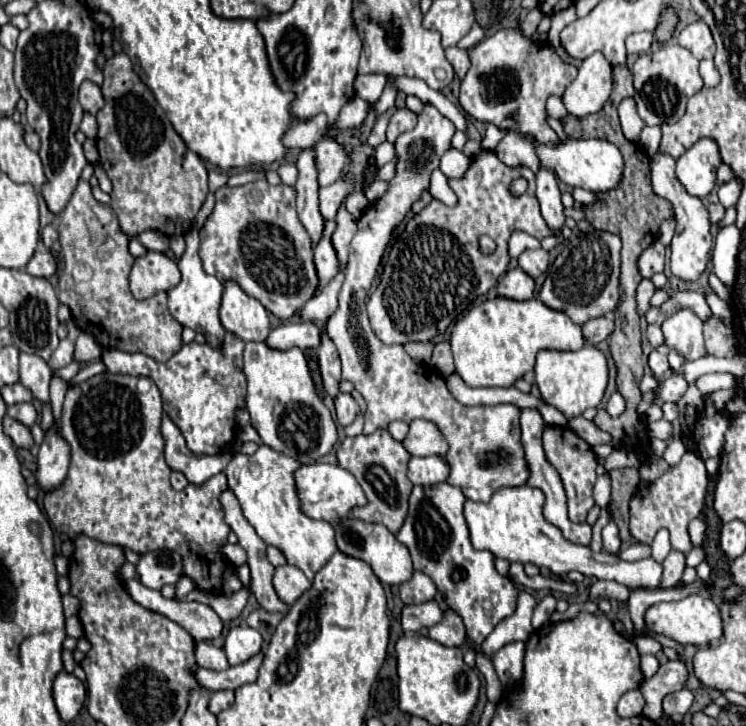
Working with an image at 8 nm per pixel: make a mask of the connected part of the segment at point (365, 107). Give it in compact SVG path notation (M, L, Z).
M354 96L340 112L340 120L336 122L338 128L352 128L352 126L360 126L366 118L370 110L370 102L360 98L360 96Z

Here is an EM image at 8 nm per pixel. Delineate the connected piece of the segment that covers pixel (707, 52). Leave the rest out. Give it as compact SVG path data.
M702 20L686 26L678 34L678 44L688 48L698 60L702 60L702 58L714 58L714 52L716 52L716 44L712 40L710 28Z

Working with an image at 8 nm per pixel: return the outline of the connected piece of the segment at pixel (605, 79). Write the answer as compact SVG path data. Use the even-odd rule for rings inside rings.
M600 54L588 56L578 68L578 76L566 88L562 102L578 118L598 112L612 90L612 64Z

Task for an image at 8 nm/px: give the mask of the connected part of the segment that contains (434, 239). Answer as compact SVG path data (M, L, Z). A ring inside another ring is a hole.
M482 150L464 178L450 180L452 190L458 196L454 208L432 200L420 214L416 214L406 230L394 240L380 286L368 300L368 318L374 334L384 344L408 344L428 342L438 332L446 330L480 294L486 294L506 272L510 254L508 240L512 232L522 230L534 234L538 240L554 234L542 214L536 200L534 172L520 166L508 168L490 150ZM524 178L528 188L522 196L514 196L510 186L514 180ZM488 234L496 240L498 248L494 254L484 256L478 250L478 236ZM432 330L432 338L430 338Z

